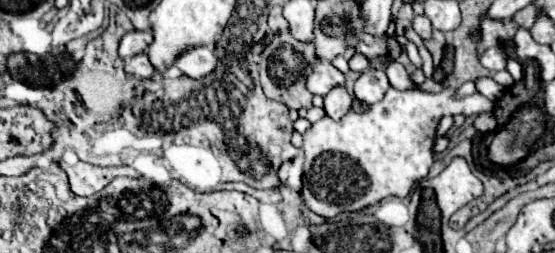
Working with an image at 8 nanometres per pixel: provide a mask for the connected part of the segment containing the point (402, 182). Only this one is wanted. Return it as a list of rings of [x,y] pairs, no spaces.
[[[390,87],[382,101],[370,105],[362,113],[348,111],[342,119],[332,119],[324,115],[320,121],[312,123],[310,129],[304,133],[304,177],[302,177],[302,199],[314,213],[332,219],[344,211],[360,211],[368,205],[378,203],[384,197],[396,195],[406,197],[412,185],[424,179],[434,163],[434,141],[436,141],[436,127],[444,115],[480,115],[490,113],[494,103],[486,99],[482,93],[472,93],[458,97],[456,87],[446,87],[440,93],[426,93],[420,87],[414,89],[396,89]]]

